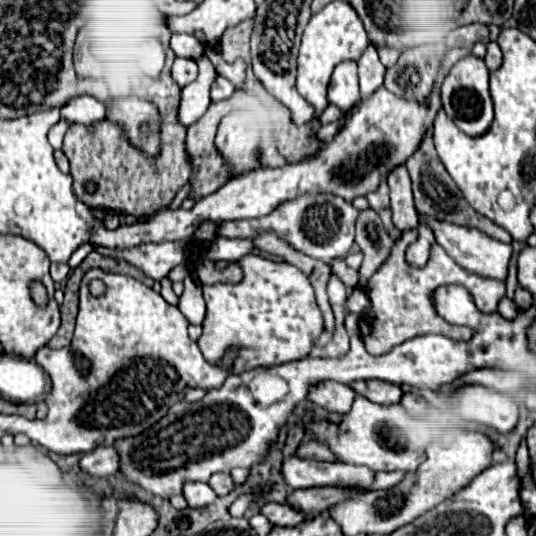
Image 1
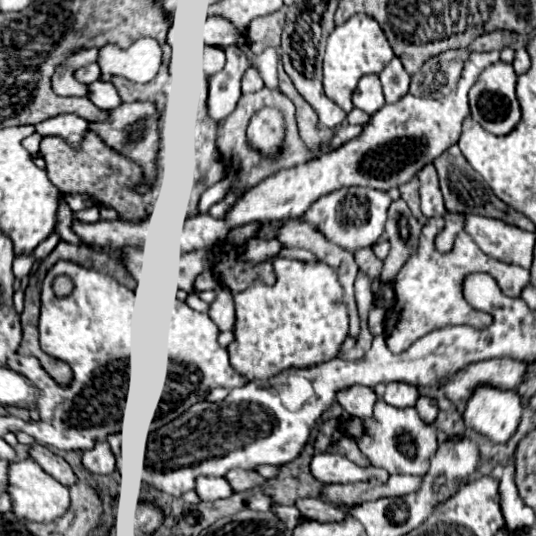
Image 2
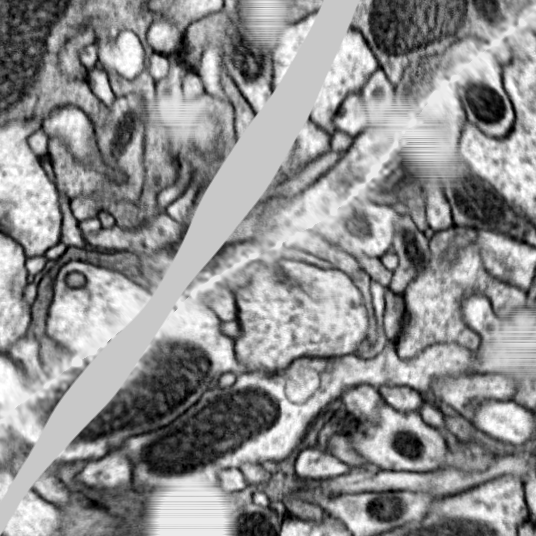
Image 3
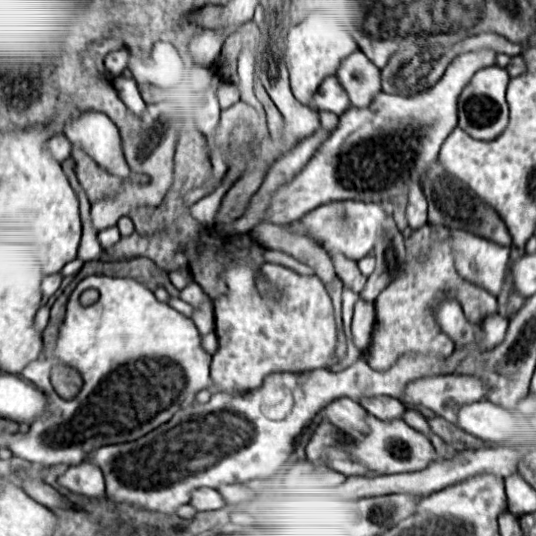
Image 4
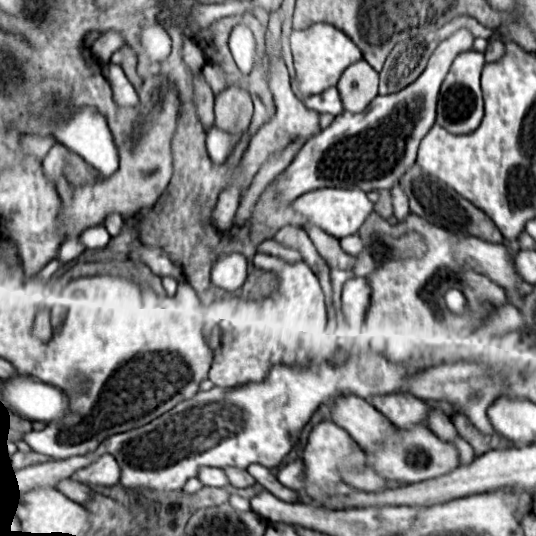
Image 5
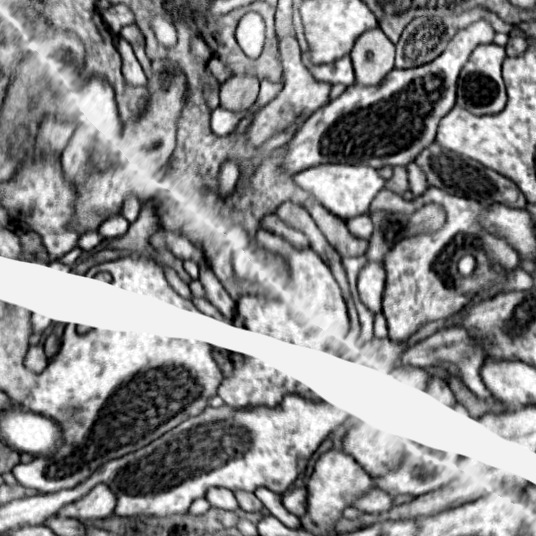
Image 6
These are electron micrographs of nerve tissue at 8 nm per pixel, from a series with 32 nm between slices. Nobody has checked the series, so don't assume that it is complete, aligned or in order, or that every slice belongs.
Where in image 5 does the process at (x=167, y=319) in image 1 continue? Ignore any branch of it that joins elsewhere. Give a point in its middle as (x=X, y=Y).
(x=143, y=362)

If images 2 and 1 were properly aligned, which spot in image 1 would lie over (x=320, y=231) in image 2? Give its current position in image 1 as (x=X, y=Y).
(x=289, y=238)

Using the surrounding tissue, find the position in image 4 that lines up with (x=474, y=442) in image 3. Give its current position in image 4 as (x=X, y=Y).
(x=455, y=439)

